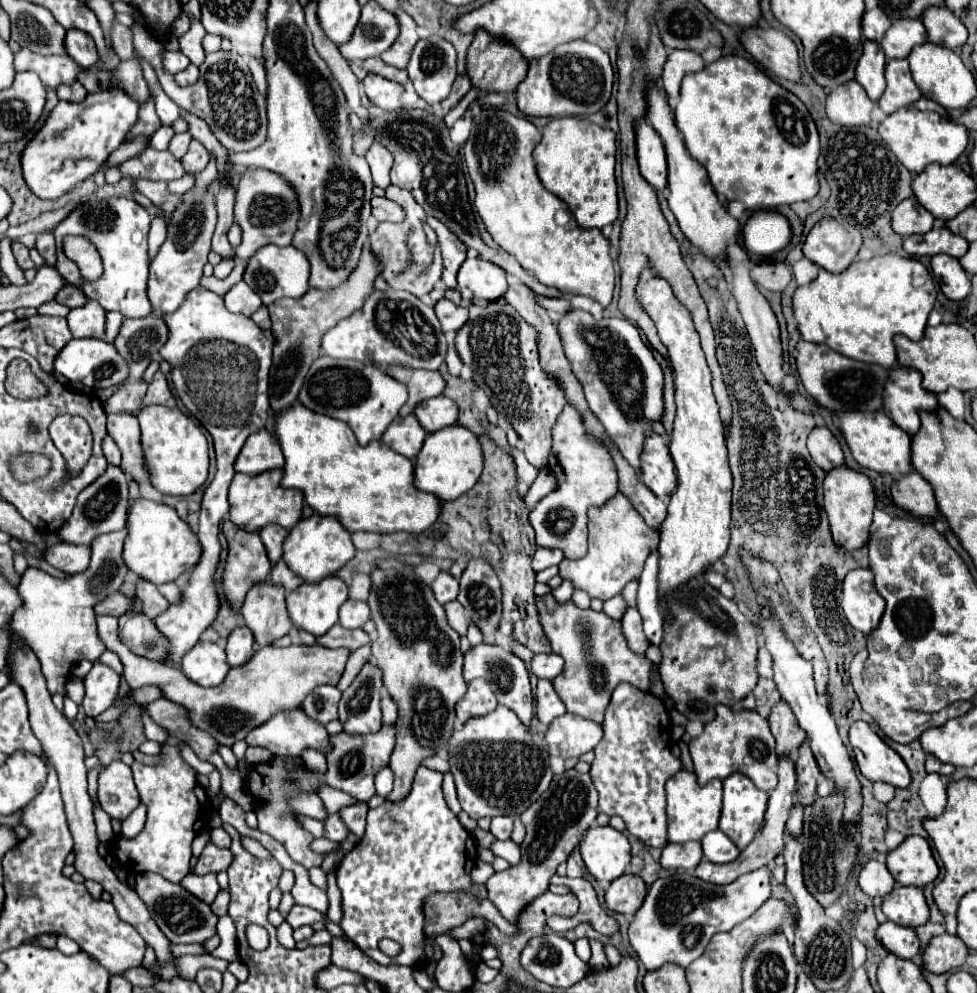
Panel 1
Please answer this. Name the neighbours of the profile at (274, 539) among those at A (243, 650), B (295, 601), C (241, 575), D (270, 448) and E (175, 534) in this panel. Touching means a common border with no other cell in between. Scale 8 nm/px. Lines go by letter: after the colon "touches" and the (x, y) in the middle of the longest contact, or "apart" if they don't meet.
A: apart
B: apart
C: touches (265, 548)
D: apart
E: apart

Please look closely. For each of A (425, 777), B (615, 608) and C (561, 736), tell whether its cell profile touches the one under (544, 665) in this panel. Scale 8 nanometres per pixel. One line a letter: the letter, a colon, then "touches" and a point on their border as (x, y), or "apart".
A: apart
B: apart
C: apart

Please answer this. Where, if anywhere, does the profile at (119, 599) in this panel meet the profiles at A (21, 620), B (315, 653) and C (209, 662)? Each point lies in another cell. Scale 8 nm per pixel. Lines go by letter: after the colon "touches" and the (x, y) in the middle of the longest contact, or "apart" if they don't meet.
A: touches (103, 600)
B: touches (108, 614)
C: apart

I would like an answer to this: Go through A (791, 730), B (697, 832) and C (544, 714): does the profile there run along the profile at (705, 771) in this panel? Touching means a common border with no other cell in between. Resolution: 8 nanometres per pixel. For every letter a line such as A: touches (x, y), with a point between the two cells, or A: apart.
A: touches (773, 737)
B: touches (707, 782)
C: apart

